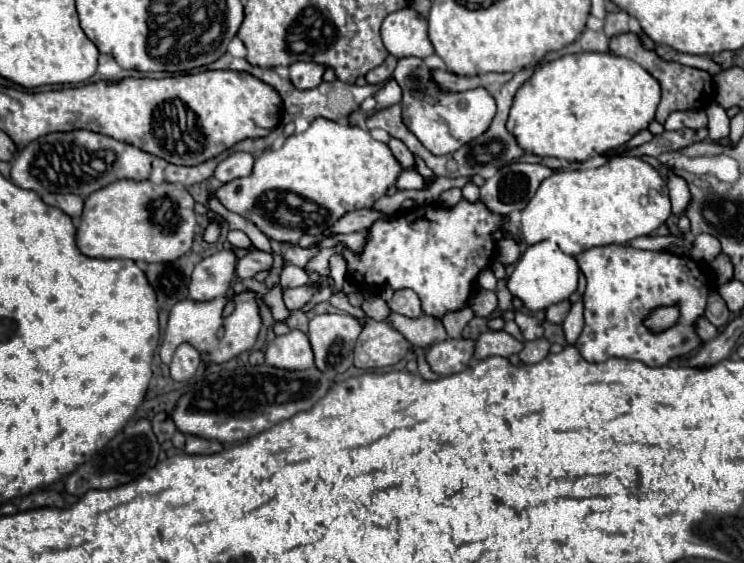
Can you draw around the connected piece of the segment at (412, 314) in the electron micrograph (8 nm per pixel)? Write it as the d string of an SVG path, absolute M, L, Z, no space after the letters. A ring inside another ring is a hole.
M395 290L393 292L393 298L389 302L389 308L393 312L399 312L399 314L405 314L409 318L417 318L421 314L421 300L419 296L413 292L413 290Z

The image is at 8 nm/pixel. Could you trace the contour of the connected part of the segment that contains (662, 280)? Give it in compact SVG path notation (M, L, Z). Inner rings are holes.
M617 244L585 250L577 256L577 264L587 278L587 288L583 294L585 328L583 328L581 336L577 338L575 346L587 362L605 362L607 358L617 356L617 358L639 360L647 366L665 366L665 364L669 364L671 358L683 356L699 346L701 340L695 334L693 324L705 312L707 296L715 288L715 278L707 266L695 262L689 256L677 256L677 254L669 254L665 250L651 252L651 250L637 250L631 246L617 246ZM665 304L679 304L681 318L667 332L653 334L643 326L643 318L649 314L649 310L653 310L657 306L665 306Z

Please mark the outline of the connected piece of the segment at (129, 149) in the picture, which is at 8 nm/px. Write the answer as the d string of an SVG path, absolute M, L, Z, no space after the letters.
M91 130L53 132L33 140L17 154L11 166L11 180L19 188L35 190L41 196L71 192L87 198L87 194L101 190L115 180L147 180L151 174L151 160L151 154L105 134L97 134Z

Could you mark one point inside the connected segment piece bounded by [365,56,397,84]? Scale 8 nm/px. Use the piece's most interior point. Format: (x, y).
(382, 73)

